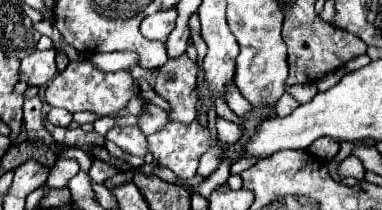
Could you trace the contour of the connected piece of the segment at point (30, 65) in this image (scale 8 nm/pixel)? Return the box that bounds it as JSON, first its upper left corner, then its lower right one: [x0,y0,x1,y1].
[20,49,58,87]

